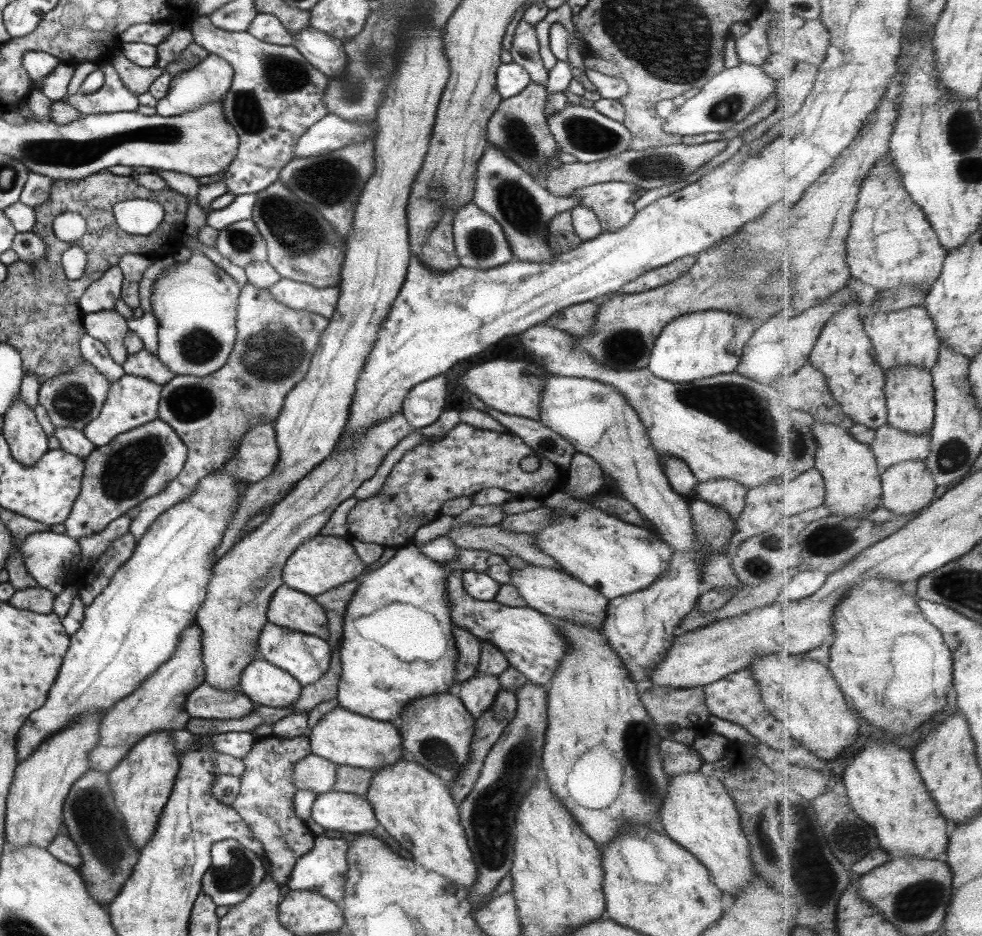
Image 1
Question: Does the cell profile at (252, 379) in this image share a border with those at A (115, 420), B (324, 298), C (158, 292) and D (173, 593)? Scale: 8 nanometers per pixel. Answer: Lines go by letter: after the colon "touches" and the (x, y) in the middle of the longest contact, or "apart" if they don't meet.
A: touches (157, 402)
B: touches (293, 308)
C: touches (230, 349)
D: touches (174, 504)

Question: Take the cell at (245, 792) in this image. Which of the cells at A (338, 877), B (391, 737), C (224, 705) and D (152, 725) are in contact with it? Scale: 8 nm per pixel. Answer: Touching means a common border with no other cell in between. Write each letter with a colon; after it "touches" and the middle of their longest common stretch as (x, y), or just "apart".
A: touches (298, 857)
B: touches (308, 743)
C: apart
D: apart

